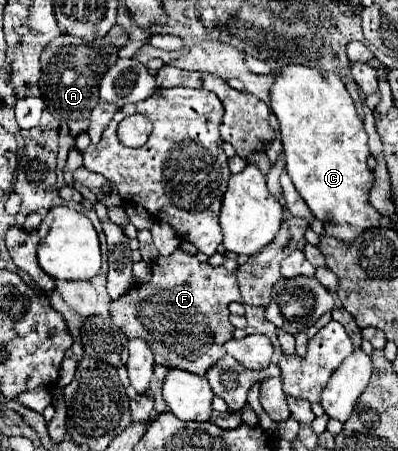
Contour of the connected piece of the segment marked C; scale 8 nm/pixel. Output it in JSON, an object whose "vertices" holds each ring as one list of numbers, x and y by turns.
{"vertices":[[294,63,284,65,270,87,270,107,280,125,280,137,286,155,286,171,296,191,308,203,314,217,326,223,326,233,342,241,354,241,364,227,378,227,380,213,374,211,374,207,368,203,368,193,374,183,374,177,366,165,366,159,370,155,366,143,368,135,362,127,362,119,356,115,354,103,344,87,344,81,336,73,322,71,318,67]]}

